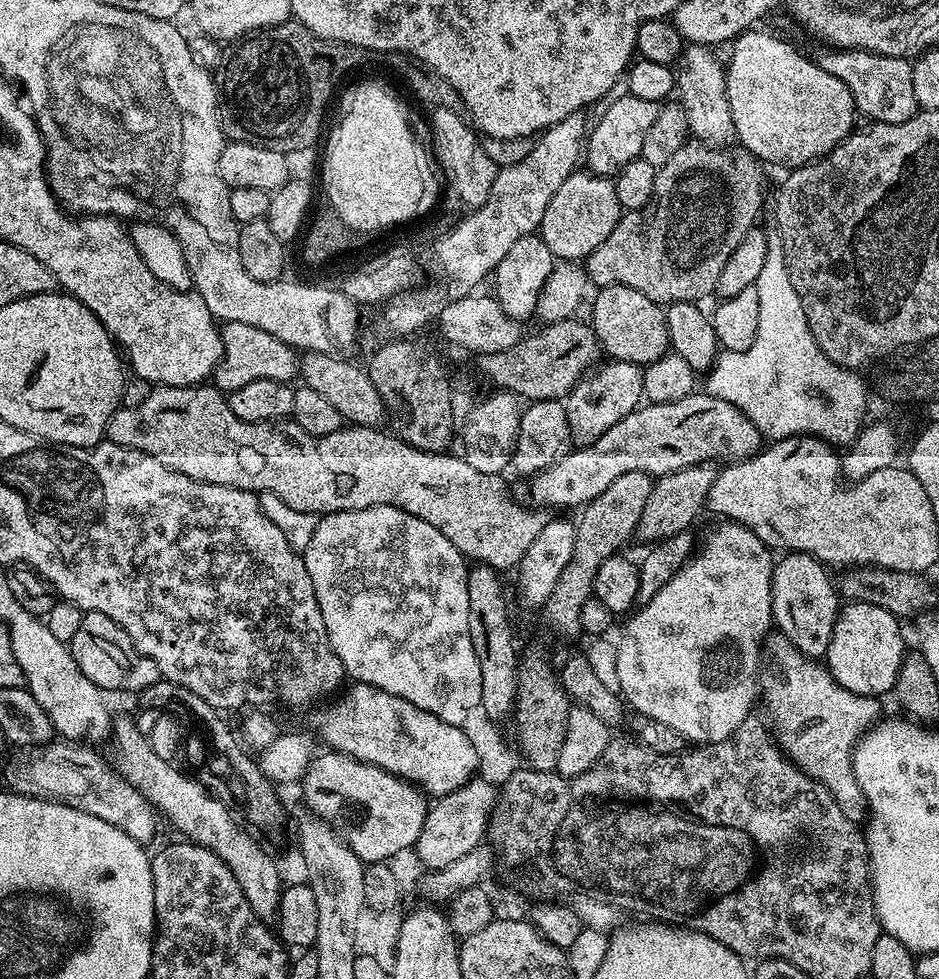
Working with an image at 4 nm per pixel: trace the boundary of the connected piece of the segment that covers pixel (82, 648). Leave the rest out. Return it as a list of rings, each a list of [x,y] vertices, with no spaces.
[[[84,612],[82,623],[74,634],[71,645],[74,662],[78,662],[78,670],[90,678],[90,682],[97,684],[105,693],[136,692],[143,694],[154,682],[162,679],[158,665],[150,662],[146,654],[142,654],[130,642],[126,630],[118,626],[106,614]]]

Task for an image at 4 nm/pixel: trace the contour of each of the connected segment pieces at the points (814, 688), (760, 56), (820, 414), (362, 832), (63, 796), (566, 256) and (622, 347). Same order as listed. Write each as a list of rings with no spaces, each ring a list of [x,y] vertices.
[[[769,635],[762,652],[766,659],[758,676],[758,692],[762,704],[764,700],[768,707],[770,731],[780,751],[810,778],[822,782],[849,813],[863,813],[866,805],[862,786],[854,778],[852,752],[857,740],[881,719],[881,701],[875,696],[859,696],[846,690],[823,663],[802,655],[782,635]]]
[[[749,30],[731,41],[732,57],[727,57],[726,60],[726,94],[730,98],[730,118],[734,118],[736,140],[739,147],[746,149],[751,156],[756,157],[765,165],[785,164],[785,169],[788,170],[801,168],[803,164],[810,164],[812,161],[820,159],[821,156],[827,156],[853,132],[855,124],[852,123],[858,120],[856,103],[852,101],[850,90],[846,90],[846,86],[842,82],[838,82],[838,78],[834,78],[834,74],[826,74],[826,70],[822,70],[822,66],[818,66],[811,55],[803,56],[794,45],[787,44],[782,37],[775,36],[772,32],[756,31],[760,30]]]
[[[779,242],[769,243],[766,263],[754,286],[760,302],[758,338],[754,338],[754,346],[750,346],[750,350],[721,351],[717,355],[716,363],[706,373],[708,395],[733,404],[746,418],[750,418],[750,422],[754,422],[761,437],[769,441],[785,440],[791,436],[819,436],[833,446],[851,444],[866,420],[864,411],[868,408],[868,396],[864,393],[864,384],[853,369],[830,362],[830,358],[822,354],[818,342],[814,342],[802,310],[802,298],[798,298],[798,290],[794,290],[794,285],[790,283],[784,251]]]
[[[324,750],[305,770],[303,784],[304,800],[312,807],[309,809],[323,816],[365,865],[409,851],[418,834],[422,834],[430,807],[425,793],[401,776],[390,774],[378,766],[355,760],[341,752]]]
[[[53,739],[51,744],[43,744],[37,748],[20,748],[8,760],[4,768],[4,780],[9,789],[21,796],[39,796],[46,800],[55,800],[57,804],[65,804],[74,810],[82,810],[82,814],[94,814],[94,818],[102,818],[102,822],[110,822],[110,826],[118,826],[122,834],[130,834],[134,842],[148,846],[156,836],[156,808],[139,792],[124,776],[116,771],[95,752],[95,747],[84,742],[65,742]]]
[[[587,170],[571,172],[558,186],[554,198],[550,198],[550,206],[546,206],[546,214],[542,214],[542,222],[538,235],[550,246],[553,257],[560,262],[584,262],[588,255],[606,238],[610,238],[610,230],[618,226],[622,209],[616,193],[616,185],[609,177],[595,176]]]
[[[625,284],[602,288],[595,294],[596,300],[591,301],[590,323],[601,349],[611,359],[647,366],[669,355],[668,327],[664,317],[665,309],[661,305],[646,298],[646,294],[638,294],[638,290],[630,290],[630,286]]]

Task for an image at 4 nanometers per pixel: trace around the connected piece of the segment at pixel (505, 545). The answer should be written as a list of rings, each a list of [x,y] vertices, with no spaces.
[[[156,386],[153,387],[152,393],[146,398],[146,402],[142,402],[142,406],[137,408],[121,406],[117,408],[108,423],[106,436],[111,443],[118,446],[126,446],[130,450],[142,450],[142,454],[150,454],[150,458],[158,458],[158,462],[162,462],[162,466],[166,466],[186,478],[194,478],[198,482],[206,482],[207,484],[230,486],[231,488],[257,494],[261,492],[278,494],[278,498],[282,498],[282,502],[286,502],[286,506],[294,506],[294,510],[302,510],[313,514],[327,514],[329,512],[366,510],[367,508],[382,506],[383,504],[394,506],[406,514],[414,514],[418,518],[422,518],[422,522],[430,522],[430,526],[434,526],[434,530],[442,530],[442,534],[446,534],[446,538],[450,538],[450,542],[454,542],[454,546],[458,546],[461,554],[477,565],[497,570],[505,570],[504,568],[515,569],[519,565],[520,559],[526,554],[526,550],[530,550],[530,542],[534,542],[534,538],[538,538],[538,534],[542,534],[542,530],[548,525],[550,516],[547,511],[535,506],[529,506],[524,502],[519,504],[508,493],[508,484],[503,480],[505,478],[503,475],[482,474],[482,470],[474,470],[474,466],[470,466],[470,462],[466,462],[463,455],[448,456],[449,453],[447,451],[426,452],[418,450],[414,445],[406,443],[399,435],[387,436],[386,433],[380,431],[384,430],[376,426],[342,426],[338,430],[334,430],[334,434],[315,436],[306,430],[302,430],[302,426],[298,426],[295,420],[291,418],[267,420],[257,424],[245,422],[242,418],[238,418],[238,414],[234,414],[234,410],[230,410],[227,395],[215,386],[197,386],[194,388],[162,388]]]

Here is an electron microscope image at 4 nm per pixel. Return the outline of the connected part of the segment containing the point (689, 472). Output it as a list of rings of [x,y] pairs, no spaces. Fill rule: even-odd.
[[[709,462],[686,466],[677,472],[655,477],[650,499],[646,501],[646,510],[642,510],[642,518],[636,527],[636,536],[647,542],[655,542],[689,531],[693,527],[691,524],[699,518],[700,511],[705,511],[710,486],[714,486],[717,471],[717,465]]]

